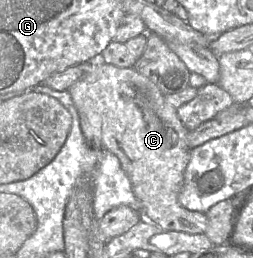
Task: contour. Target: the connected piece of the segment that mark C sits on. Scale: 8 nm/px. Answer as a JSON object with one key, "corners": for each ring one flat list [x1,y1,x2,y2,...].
{"corners":[[100,56,96,64,67,90,78,112,86,141,96,135,101,147,119,159,140,202,141,219,165,230,205,233,208,226,206,213,187,210,178,202,190,158,191,150,187,145,189,131,157,86,134,68,107,64]]}

